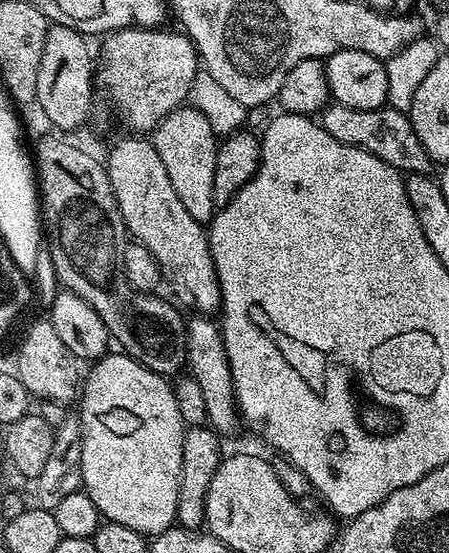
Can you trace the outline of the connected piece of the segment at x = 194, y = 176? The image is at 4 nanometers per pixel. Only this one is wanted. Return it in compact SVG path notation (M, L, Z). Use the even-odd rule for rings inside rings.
M183 105L159 121L152 132L152 142L184 209L188 209L189 215L196 217L198 223L209 224L216 214L212 181L216 177L216 153L220 142L212 125L208 125L204 115L193 105Z

